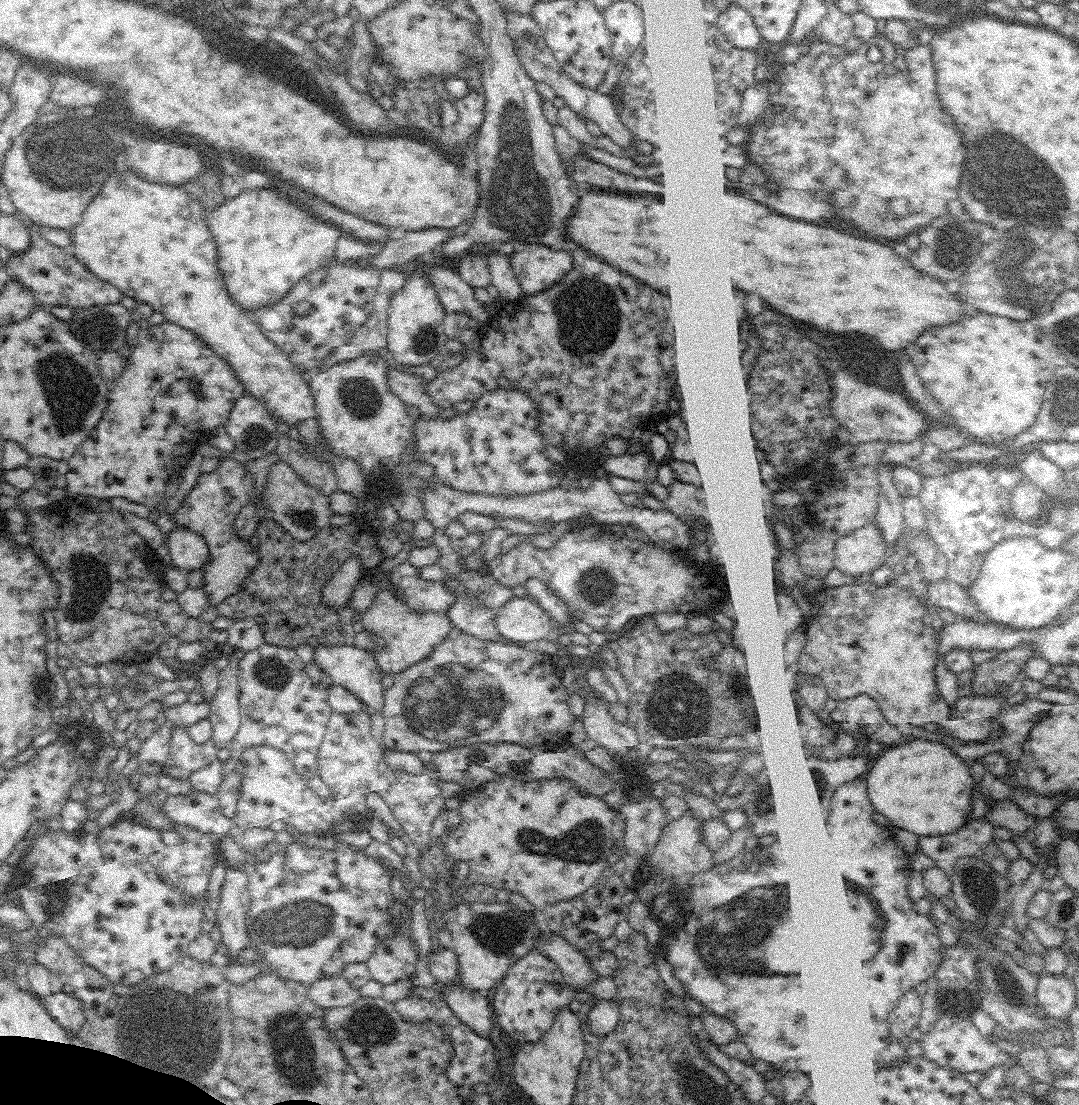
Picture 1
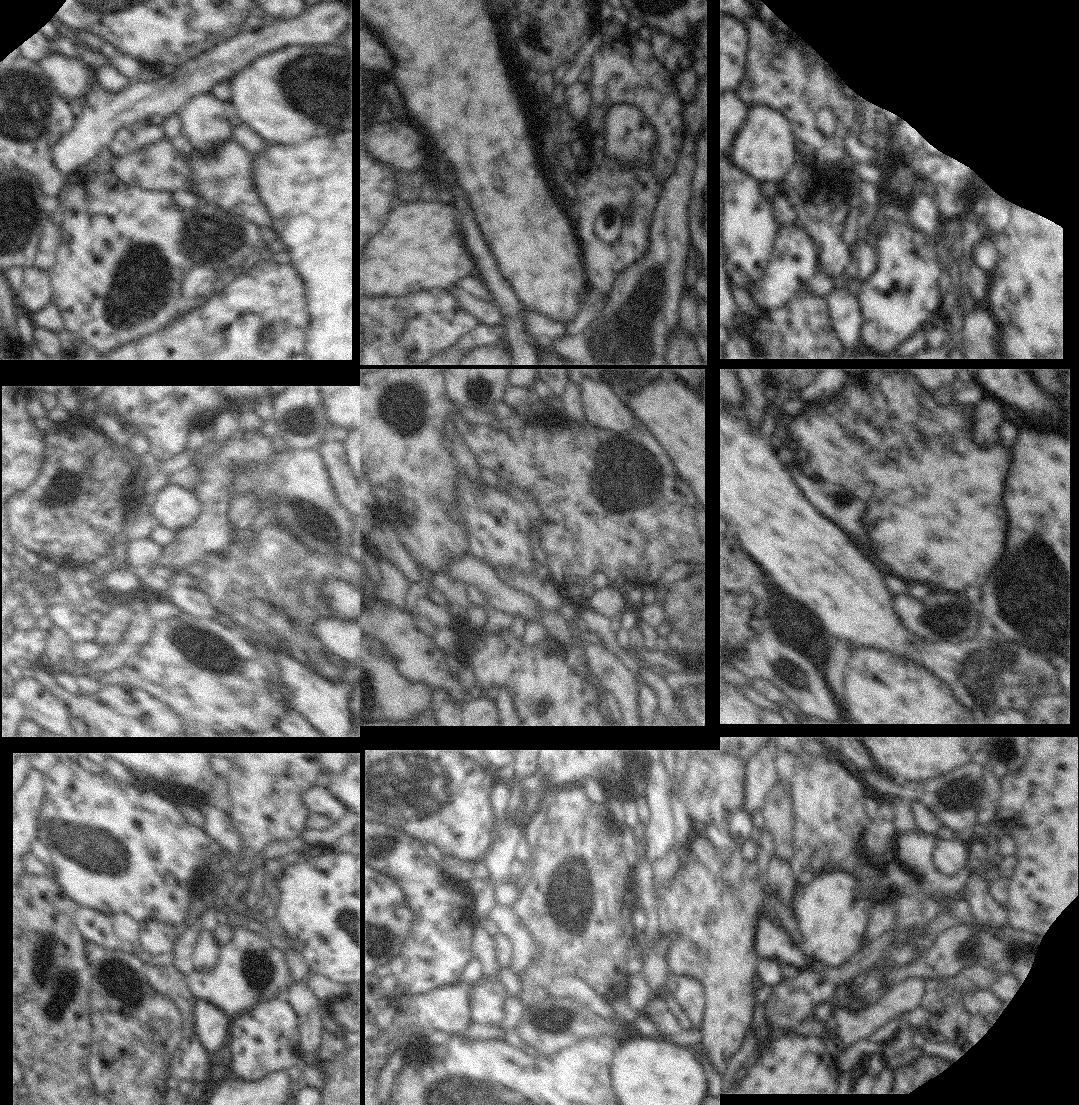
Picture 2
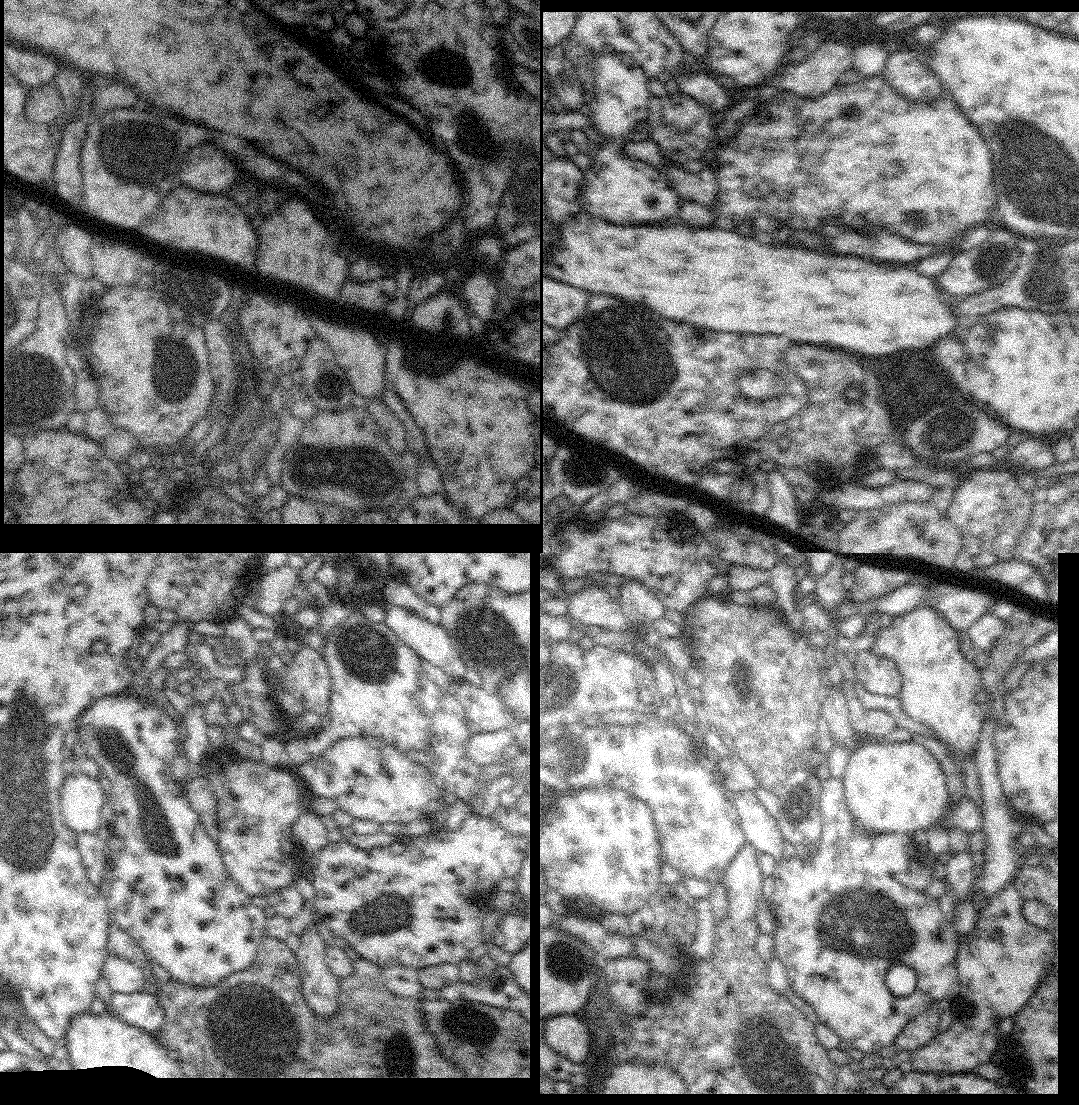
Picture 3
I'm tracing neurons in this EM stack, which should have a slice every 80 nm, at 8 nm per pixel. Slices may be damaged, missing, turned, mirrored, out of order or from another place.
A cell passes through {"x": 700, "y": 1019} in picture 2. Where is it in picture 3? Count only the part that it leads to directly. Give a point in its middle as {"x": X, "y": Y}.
{"x": 882, "y": 676}

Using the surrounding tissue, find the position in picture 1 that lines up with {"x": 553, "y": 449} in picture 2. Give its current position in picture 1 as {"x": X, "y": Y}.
{"x": 511, "y": 344}

